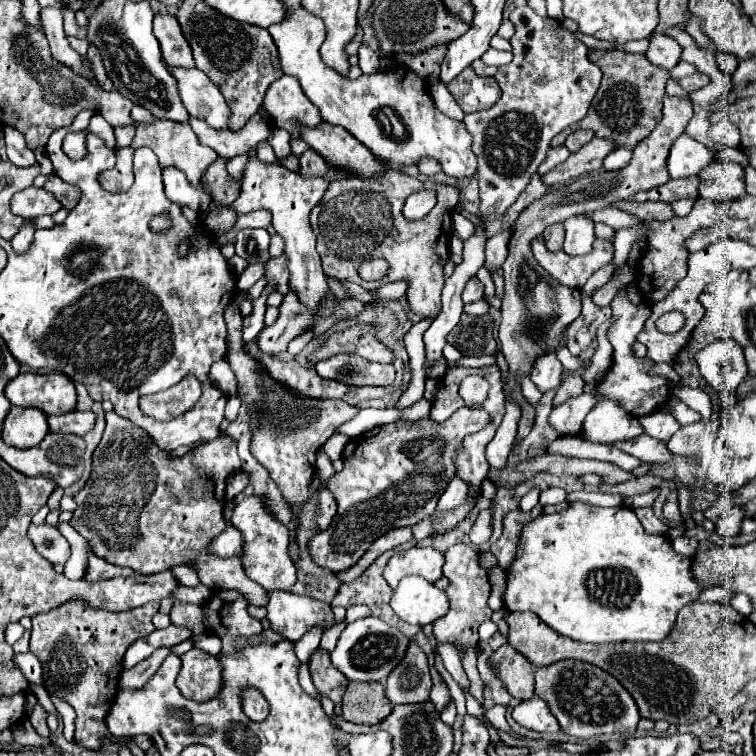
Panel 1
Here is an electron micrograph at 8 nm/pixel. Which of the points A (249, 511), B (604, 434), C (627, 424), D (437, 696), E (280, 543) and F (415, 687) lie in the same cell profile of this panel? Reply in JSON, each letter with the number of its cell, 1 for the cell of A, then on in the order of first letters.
{"A":1,"B":2,"C":2,"D":3,"E":1,"F":4}

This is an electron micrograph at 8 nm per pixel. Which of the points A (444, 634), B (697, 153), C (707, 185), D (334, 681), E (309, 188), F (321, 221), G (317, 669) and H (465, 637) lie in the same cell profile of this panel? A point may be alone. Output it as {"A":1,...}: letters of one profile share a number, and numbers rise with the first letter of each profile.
{"A":1,"B":2,"C":3,"D":4,"E":5,"F":6,"G":4,"H":1}

